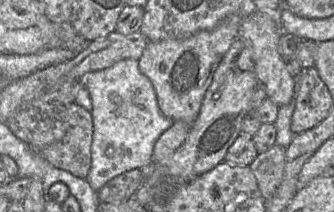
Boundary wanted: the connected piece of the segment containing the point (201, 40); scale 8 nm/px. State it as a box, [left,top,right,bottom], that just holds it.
[139,16,243,125]

